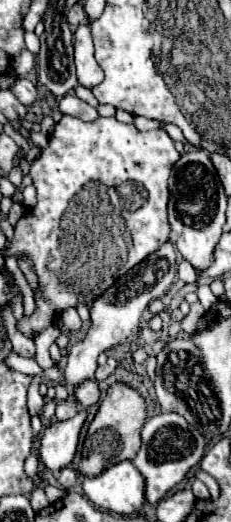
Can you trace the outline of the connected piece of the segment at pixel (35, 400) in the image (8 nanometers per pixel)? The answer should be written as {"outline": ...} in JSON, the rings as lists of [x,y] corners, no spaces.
{"outline":[[[37,375],[31,385],[29,385],[29,391],[27,391],[27,405],[29,405],[29,413],[31,415],[39,415],[41,409],[43,409],[43,397],[39,395],[39,385],[41,385],[41,375]]]}

